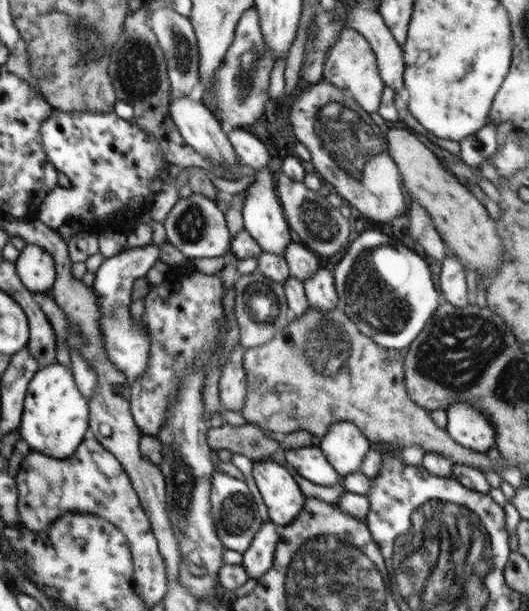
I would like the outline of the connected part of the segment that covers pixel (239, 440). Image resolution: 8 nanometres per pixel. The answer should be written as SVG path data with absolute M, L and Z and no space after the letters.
M224 423L221 427L212 428L208 441L212 450L229 450L233 454L243 452L254 461L280 450L278 439L268 437L254 423L246 423L245 426Z

